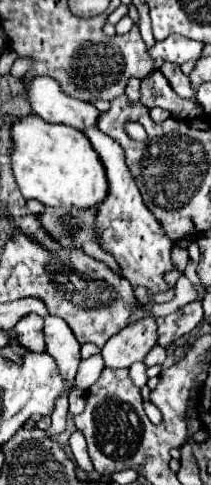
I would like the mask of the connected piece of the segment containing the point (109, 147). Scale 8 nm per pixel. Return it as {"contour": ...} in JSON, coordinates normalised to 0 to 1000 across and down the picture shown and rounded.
{"contour":[[[412,264],[393,268],[412,285],[431,289],[450,313],[469,313],[469,326],[498,342],[507,371],[517,371],[517,404],[469,421],[460,445],[450,445],[450,474],[460,474],[460,499],[469,507],[526,524],[555,536],[555,548],[573,565],[630,586],[630,590],[687,590],[716,602],[782,602],[801,598],[773,569],[810,557],[829,557],[829,544],[810,536],[810,511],[820,499],[782,482],[754,454],[716,441],[716,433],[678,421],[668,396],[592,338],[592,322],[573,301],[488,276],[469,264]]]}

